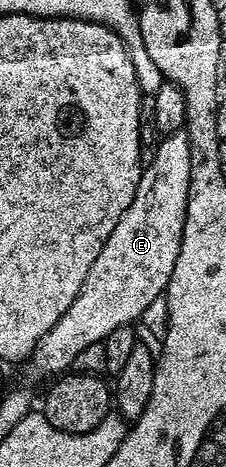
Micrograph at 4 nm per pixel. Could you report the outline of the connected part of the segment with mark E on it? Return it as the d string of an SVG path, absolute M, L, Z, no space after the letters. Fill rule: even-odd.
M188 132L162 136L156 142L153 151L153 158L150 161L148 158L144 162L135 199L131 199L131 207L127 207L127 211L123 211L123 219L115 223L115 231L111 231L111 239L103 243L103 251L99 251L99 259L91 263L91 271L79 295L75 295L71 307L67 307L59 323L55 323L55 327L51 327L47 335L43 335L43 339L31 354L31 361L34 361L45 373L64 374L72 366L75 355L83 351L83 347L104 342L105 334L115 331L115 327L133 325L136 317L143 316L148 311L149 304L156 297L158 300L169 287L171 271L175 267L175 259L179 259L181 250L181 236L185 226L185 212L191 187L191 147ZM108 317L109 322L101 329L101 321L107 320Z

